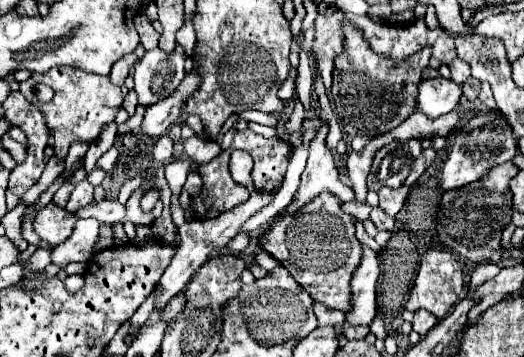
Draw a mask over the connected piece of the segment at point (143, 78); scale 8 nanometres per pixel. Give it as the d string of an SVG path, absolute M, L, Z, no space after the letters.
M158 48L144 54L134 70L134 90L138 104L150 106L168 98L184 78L184 54L166 54Z

